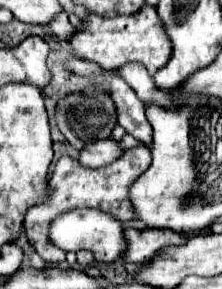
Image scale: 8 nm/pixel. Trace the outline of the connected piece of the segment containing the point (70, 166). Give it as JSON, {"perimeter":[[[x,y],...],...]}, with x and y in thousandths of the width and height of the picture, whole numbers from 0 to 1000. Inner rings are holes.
{"perimeter":[[[644,502],[581,516],[545,550],[527,550],[518,564],[491,564],[455,585],[401,585],[401,578],[365,578],[338,550],[320,543],[275,543],[248,571],[248,592],[230,606],[221,647],[230,647],[230,682],[167,709],[140,716],[113,744],[113,813],[140,841],[140,855],[212,903],[212,910],[275,910],[293,903],[293,869],[248,855],[221,827],[221,779],[248,751],[266,751],[293,730],[329,730],[356,716],[419,716],[419,723],[482,723],[500,744],[518,744],[536,765],[599,765],[608,737],[590,716],[590,689],[581,689],[581,647],[626,619],[635,599],[662,592],[680,564],[680,522]]]}

